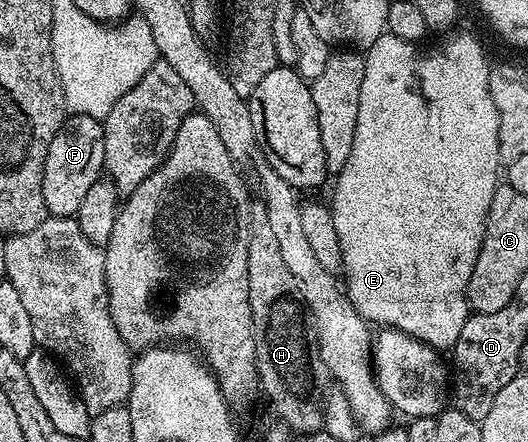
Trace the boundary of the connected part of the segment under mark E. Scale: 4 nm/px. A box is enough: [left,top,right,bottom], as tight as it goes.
[331,32,503,352]

